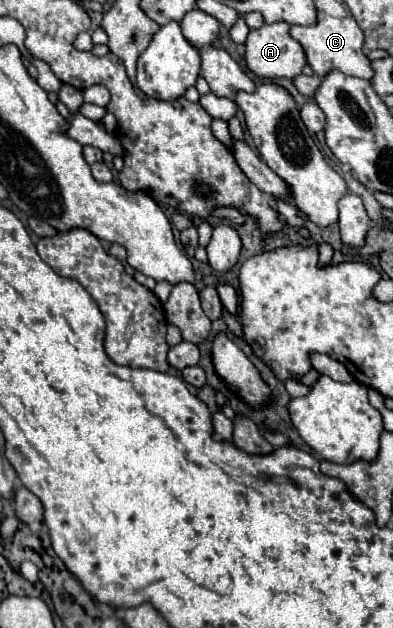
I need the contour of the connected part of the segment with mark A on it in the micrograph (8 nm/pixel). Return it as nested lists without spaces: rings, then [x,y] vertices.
[[[263,23],[259,29],[251,29],[245,41],[245,63],[251,73],[263,79],[277,79],[277,77],[287,77],[293,79],[301,73],[305,67],[305,53],[301,45],[291,39],[289,35],[289,25],[287,23]]]

